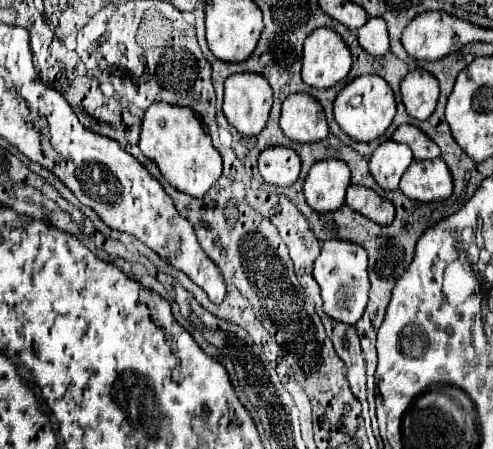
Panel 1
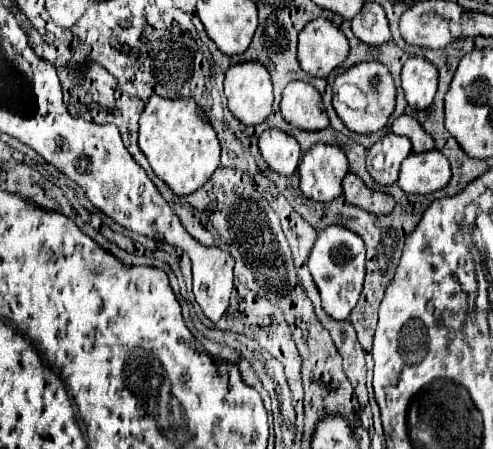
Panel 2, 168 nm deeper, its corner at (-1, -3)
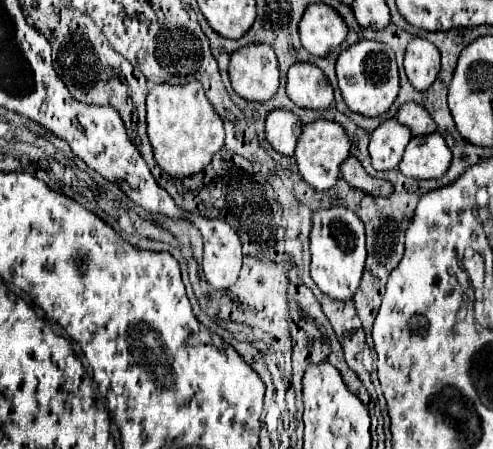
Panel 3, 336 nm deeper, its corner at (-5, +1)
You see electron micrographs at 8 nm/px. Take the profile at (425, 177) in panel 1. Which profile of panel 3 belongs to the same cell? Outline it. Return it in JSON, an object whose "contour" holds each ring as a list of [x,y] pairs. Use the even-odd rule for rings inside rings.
{"contour":[[[440,132],[428,136],[412,136],[400,160],[400,172],[412,178],[440,178],[452,162]]]}

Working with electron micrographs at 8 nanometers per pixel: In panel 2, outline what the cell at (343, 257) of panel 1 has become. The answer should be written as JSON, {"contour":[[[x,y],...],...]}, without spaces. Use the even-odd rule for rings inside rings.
{"contour":[[[328,226],[318,234],[318,240],[308,258],[308,268],[314,284],[322,296],[322,308],[334,320],[348,320],[354,306],[360,300],[366,278],[366,248],[358,234],[344,230],[342,226]]]}

